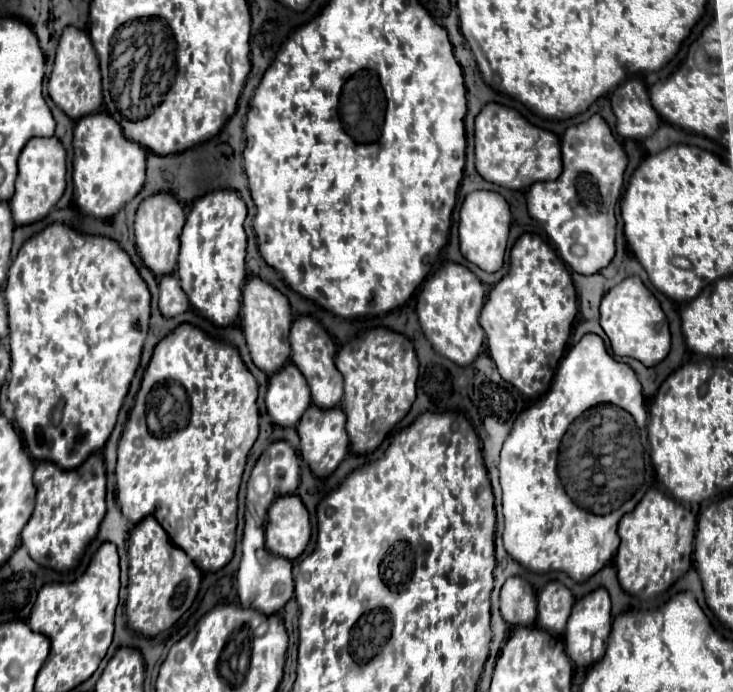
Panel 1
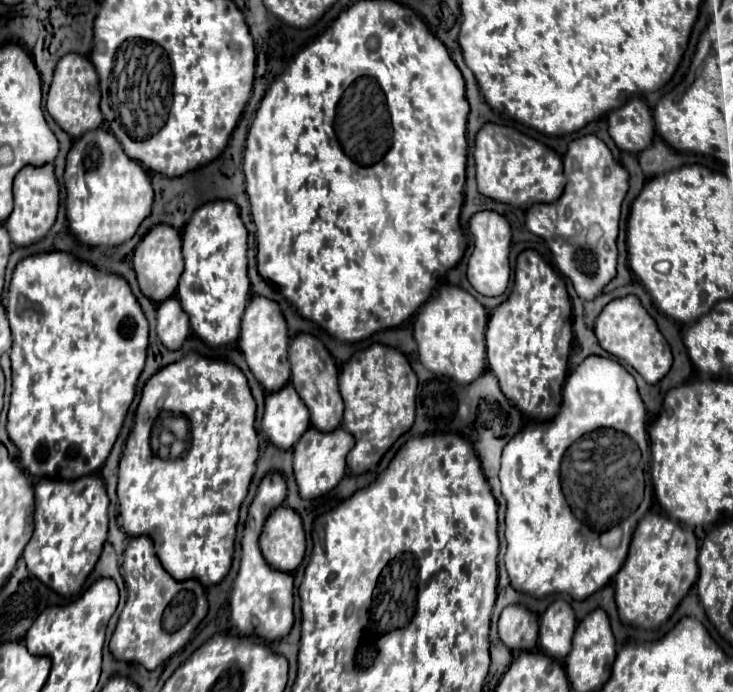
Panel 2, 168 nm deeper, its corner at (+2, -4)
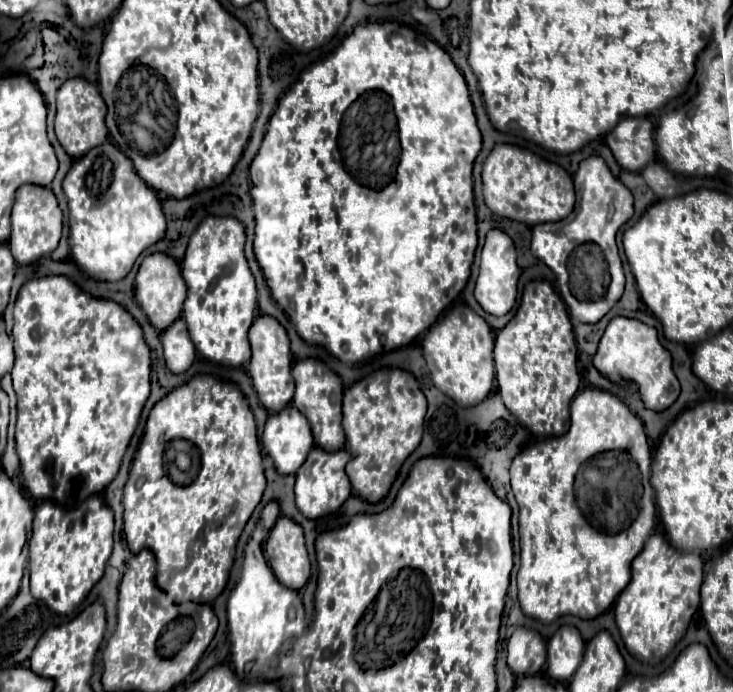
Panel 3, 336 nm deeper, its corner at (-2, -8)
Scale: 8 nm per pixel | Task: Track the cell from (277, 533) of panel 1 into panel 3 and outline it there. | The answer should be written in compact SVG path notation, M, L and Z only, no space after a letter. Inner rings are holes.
M280 515L276 525L270 529L268 541L264 543L264 557L268 557L268 565L272 567L276 579L290 589L300 589L308 577L310 577L310 561L308 561L308 551L304 545L304 533L298 523L294 523L290 517Z

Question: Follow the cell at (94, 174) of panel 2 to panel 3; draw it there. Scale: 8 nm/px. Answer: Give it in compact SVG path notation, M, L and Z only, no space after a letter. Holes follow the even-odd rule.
M110 141L78 157L64 179L70 223L70 255L90 277L118 281L126 277L138 255L166 231L156 193L140 181L134 165Z

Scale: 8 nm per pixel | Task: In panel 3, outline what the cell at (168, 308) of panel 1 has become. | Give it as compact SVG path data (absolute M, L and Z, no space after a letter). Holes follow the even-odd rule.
M176 319L168 329L164 329L164 333L160 333L160 341L166 365L172 373L182 373L192 365L196 349L192 349L192 339L188 337L188 329L182 319Z

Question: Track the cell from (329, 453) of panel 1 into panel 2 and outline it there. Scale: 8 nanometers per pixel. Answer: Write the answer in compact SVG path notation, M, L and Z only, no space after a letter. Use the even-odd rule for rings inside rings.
M310 427L304 433L304 437L294 447L294 477L302 499L322 497L342 481L342 477L346 475L346 455L352 449L352 445L352 435L342 427L332 433L320 433Z

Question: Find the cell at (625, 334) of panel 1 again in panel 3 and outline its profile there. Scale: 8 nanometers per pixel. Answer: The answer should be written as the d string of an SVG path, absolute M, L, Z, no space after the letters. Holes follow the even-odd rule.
M614 317L608 323L594 355L594 367L612 381L628 379L638 383L644 405L654 411L670 407L680 395L680 383L672 371L672 357L658 341L656 329L632 317Z

